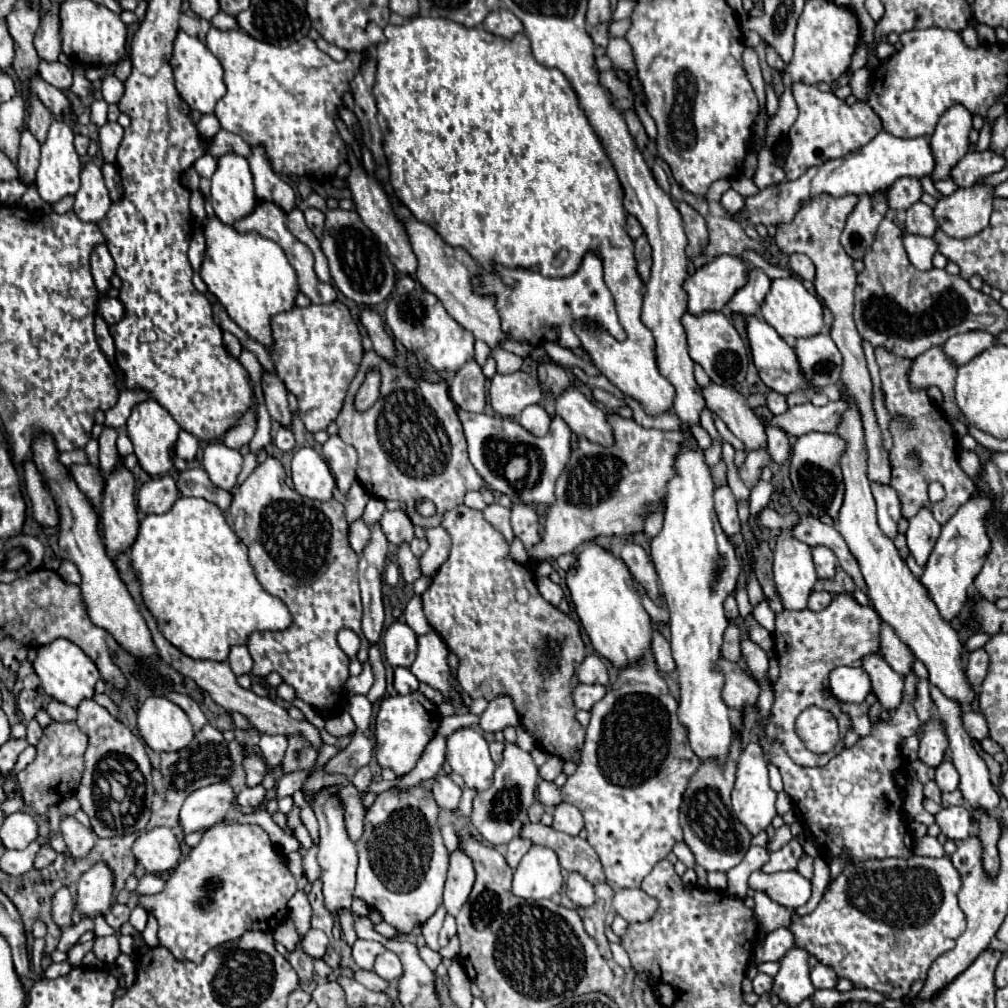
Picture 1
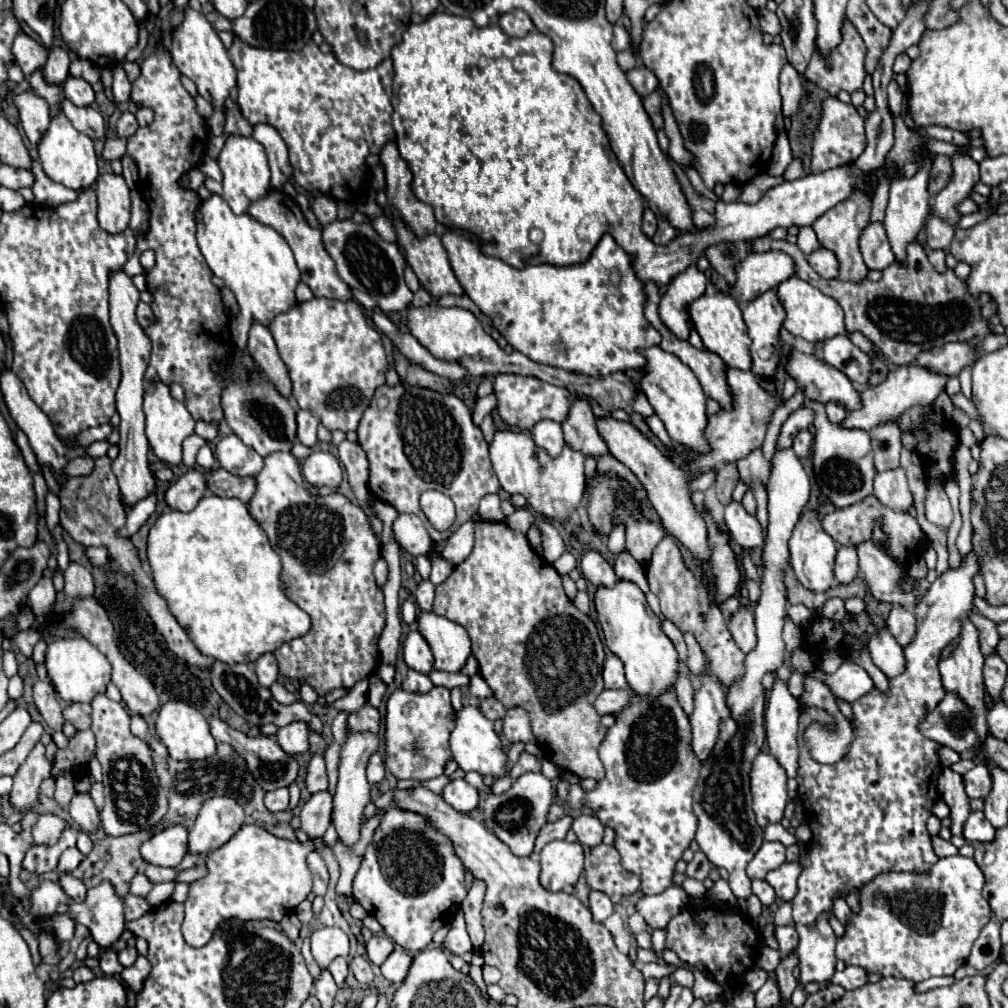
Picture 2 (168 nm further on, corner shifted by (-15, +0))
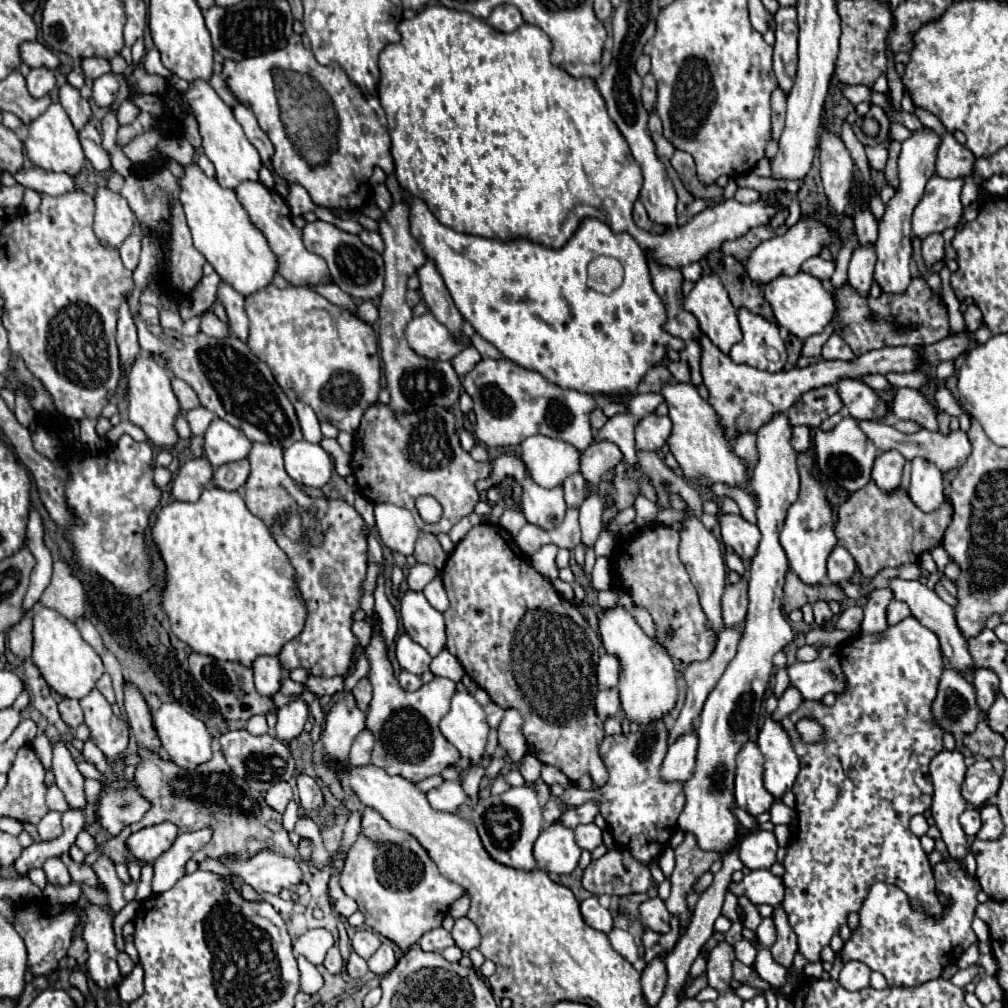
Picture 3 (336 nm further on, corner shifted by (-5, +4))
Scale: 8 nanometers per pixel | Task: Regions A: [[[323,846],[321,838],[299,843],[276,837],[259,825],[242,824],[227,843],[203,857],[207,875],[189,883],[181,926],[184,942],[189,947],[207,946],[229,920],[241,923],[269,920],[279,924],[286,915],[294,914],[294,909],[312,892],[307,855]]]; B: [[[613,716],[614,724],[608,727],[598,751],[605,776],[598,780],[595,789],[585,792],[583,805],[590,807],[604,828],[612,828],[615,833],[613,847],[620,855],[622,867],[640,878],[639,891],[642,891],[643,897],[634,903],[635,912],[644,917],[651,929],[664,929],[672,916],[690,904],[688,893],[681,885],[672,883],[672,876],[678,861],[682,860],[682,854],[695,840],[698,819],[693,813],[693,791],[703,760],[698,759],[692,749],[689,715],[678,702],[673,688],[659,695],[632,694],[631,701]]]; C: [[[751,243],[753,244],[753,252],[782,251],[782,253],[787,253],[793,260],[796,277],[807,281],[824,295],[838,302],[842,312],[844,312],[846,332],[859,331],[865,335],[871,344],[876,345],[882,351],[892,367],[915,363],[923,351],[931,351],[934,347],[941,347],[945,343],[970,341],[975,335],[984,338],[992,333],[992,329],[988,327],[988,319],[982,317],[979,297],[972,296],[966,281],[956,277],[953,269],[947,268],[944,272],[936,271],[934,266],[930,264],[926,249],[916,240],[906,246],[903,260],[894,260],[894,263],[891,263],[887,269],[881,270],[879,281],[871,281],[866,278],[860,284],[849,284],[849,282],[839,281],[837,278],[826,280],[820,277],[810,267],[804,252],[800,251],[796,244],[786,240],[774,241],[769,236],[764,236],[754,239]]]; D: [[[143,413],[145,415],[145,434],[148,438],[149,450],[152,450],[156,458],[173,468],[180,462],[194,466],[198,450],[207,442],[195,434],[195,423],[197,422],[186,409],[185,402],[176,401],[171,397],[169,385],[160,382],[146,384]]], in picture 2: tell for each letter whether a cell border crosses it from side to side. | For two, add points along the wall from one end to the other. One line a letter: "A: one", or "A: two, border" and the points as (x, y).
A: one
B: two, border (673, 884), (669, 884), (655, 894), (643, 895)
C: one
D: two, border (194, 434), (190, 434), (181, 443), (181, 457), (183, 461)

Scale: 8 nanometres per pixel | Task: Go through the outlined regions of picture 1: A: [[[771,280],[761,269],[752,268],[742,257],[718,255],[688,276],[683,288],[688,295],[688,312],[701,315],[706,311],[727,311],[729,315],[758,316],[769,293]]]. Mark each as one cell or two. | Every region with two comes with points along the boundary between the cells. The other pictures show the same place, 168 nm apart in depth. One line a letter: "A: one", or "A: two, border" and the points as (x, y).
A: two, border (751, 267), (745, 284), (732, 295), (725, 305), (726, 308)

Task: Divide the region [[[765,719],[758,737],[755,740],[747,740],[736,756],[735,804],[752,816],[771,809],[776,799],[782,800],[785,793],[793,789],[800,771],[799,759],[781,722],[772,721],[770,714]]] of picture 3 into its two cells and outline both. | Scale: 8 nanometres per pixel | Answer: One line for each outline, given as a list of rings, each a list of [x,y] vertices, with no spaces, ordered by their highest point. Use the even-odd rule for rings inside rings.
[[[770,714],[765,719],[755,739],[765,759],[764,788],[773,799],[782,800],[785,793],[793,789],[800,771],[800,762],[781,722],[772,721]]]
[[[747,740],[736,756],[735,804],[752,816],[768,811],[775,803],[775,799],[764,788],[764,762],[764,756],[755,740]]]

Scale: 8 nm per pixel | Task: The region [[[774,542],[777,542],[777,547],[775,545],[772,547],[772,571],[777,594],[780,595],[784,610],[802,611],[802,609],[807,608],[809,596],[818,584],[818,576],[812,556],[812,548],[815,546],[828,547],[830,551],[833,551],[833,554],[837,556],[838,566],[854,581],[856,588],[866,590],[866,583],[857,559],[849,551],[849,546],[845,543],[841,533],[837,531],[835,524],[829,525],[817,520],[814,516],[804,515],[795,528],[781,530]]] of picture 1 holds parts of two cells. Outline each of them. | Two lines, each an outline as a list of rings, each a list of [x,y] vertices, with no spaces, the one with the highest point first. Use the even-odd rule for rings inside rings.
[[[804,515],[800,523],[790,530],[793,537],[809,547],[828,547],[837,556],[838,566],[854,581],[856,588],[866,590],[866,583],[857,559],[849,551],[849,546],[845,543],[841,533],[837,531],[835,524],[829,525],[817,520],[814,516]]]
[[[781,530],[774,539],[773,545],[773,574],[777,594],[783,602],[784,610],[802,611],[807,608],[807,602],[812,591],[817,587],[818,576],[812,556],[812,547],[793,537],[791,530]]]

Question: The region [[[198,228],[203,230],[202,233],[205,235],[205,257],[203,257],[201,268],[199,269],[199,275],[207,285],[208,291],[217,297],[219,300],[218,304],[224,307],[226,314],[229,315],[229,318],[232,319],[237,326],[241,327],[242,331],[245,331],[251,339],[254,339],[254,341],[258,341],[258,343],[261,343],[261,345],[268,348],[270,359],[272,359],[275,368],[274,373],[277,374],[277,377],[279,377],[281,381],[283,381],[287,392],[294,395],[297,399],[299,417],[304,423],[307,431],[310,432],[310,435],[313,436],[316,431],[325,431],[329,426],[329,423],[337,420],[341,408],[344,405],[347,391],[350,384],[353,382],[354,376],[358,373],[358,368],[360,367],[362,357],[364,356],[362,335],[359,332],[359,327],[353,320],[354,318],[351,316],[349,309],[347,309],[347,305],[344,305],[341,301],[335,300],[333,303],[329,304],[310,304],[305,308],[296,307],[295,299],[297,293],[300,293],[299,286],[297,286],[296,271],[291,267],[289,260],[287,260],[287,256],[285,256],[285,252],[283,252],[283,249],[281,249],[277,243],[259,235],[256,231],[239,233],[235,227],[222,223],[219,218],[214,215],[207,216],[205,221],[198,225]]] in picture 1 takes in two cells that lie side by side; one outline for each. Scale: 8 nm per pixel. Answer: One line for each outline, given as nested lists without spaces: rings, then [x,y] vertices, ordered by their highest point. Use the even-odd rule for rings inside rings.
[[[207,216],[198,228],[205,235],[205,257],[199,269],[201,279],[208,291],[217,297],[218,304],[224,307],[229,318],[241,327],[251,339],[269,348],[273,343],[270,320],[278,313],[284,313],[296,307],[295,299],[299,292],[295,269],[289,264],[283,249],[271,239],[259,235],[256,231],[239,233],[235,227],[222,223],[216,216]]]
[[[335,300],[329,304],[310,304],[308,307],[293,307],[278,313],[270,320],[273,343],[268,348],[275,374],[283,381],[287,392],[294,395],[298,402],[298,414],[310,435],[325,431],[329,423],[336,421],[344,405],[344,399],[364,356],[362,335],[353,320],[347,305]]]

